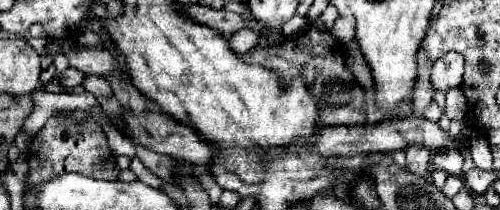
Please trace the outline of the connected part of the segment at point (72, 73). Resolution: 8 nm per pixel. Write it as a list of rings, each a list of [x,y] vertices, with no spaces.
[[[67,68],[67,70],[61,72],[59,82],[61,82],[61,86],[65,86],[65,88],[75,88],[75,86],[81,86],[83,76],[85,76],[85,74],[79,72],[79,70],[75,70],[75,68]]]

